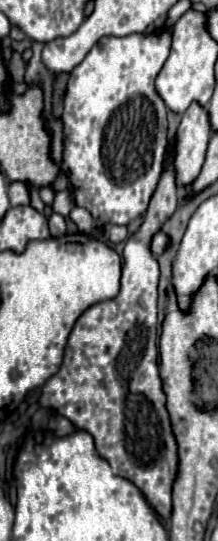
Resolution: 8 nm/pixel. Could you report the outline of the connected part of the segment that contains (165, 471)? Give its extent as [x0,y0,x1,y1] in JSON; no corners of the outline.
[41,155,179,519]

